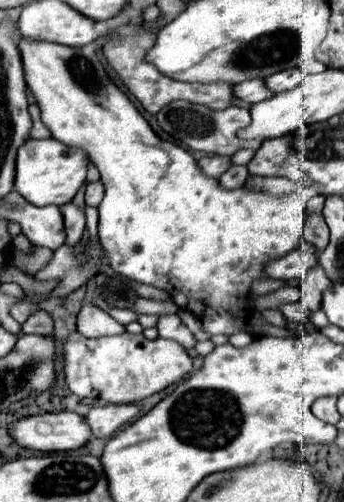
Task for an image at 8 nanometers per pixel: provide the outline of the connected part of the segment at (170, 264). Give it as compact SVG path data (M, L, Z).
M18 34L18 50L26 86L34 94L42 112L42 122L52 132L52 138L68 146L84 148L102 174L104 200L98 206L98 232L100 244L108 252L112 270L136 282L152 284L170 292L180 308L186 308L202 320L208 334L230 336L240 332L236 322L246 314L246 304L252 296L250 282L264 278L262 270L268 260L280 258L300 246L308 200L324 194L318 194L316 188L308 184L304 188L296 184L297 190L286 198L272 198L264 192L246 188L224 190L218 180L204 178L192 154L172 142L160 140L138 108L110 80L104 64L96 56L100 50L98 40L72 48L22 38Z

